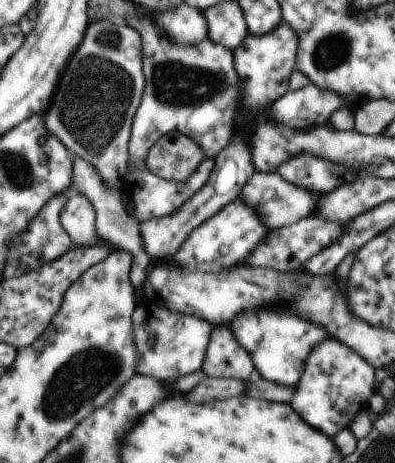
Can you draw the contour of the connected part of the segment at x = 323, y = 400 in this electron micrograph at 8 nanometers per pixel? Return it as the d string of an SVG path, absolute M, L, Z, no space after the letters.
M325 339L318 345L306 357L305 371L296 385L291 405L315 429L337 435L343 427L349 427L357 413L367 408L368 399L373 395L375 369L365 358L335 339Z

